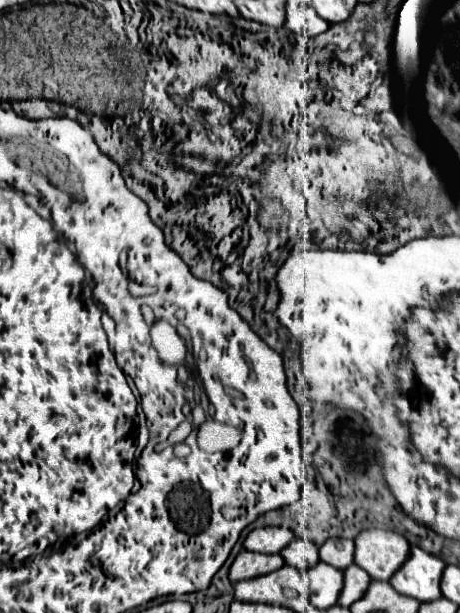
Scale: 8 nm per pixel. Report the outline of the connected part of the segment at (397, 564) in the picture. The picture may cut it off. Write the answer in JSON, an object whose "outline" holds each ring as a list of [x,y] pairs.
{"outline":[[[367,529],[361,531],[361,535],[355,539],[355,563],[371,575],[371,579],[377,581],[389,581],[395,571],[401,569],[401,565],[409,557],[409,543],[403,535],[385,531],[385,529]]]}

